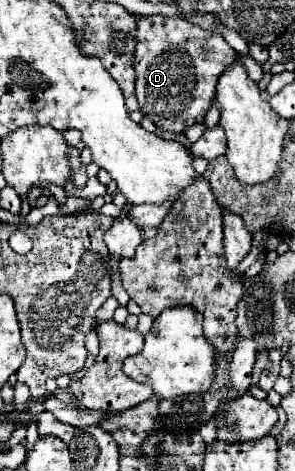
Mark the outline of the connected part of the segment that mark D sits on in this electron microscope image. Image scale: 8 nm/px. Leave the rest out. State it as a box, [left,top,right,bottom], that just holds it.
[134,16,236,132]

